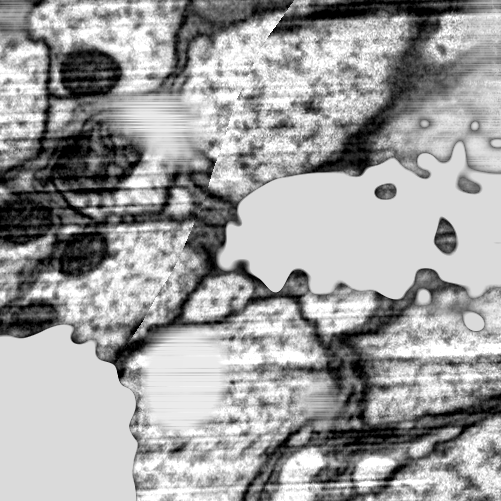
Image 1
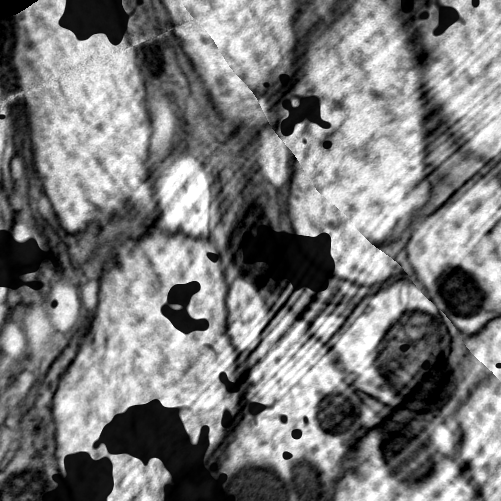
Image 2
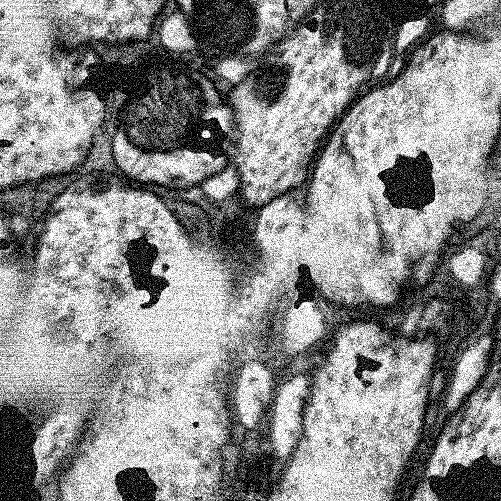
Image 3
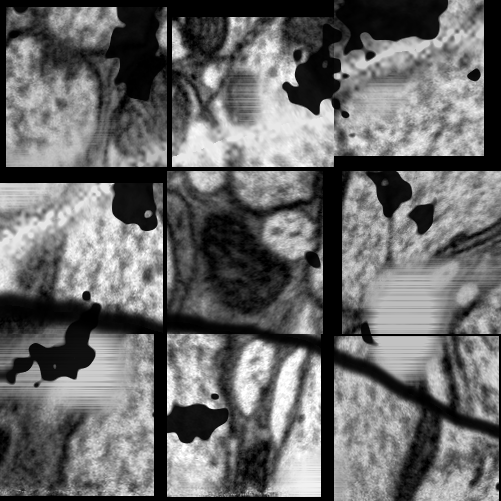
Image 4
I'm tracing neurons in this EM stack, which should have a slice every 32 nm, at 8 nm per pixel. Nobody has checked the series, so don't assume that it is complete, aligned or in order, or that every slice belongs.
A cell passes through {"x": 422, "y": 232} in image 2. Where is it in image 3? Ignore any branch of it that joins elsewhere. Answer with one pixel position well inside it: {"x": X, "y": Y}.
{"x": 46, "y": 105}

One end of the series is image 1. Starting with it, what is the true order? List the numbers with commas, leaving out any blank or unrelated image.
1, 2, 3, 4

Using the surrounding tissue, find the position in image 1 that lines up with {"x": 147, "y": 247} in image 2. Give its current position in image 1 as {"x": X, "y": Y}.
{"x": 314, "y": 364}

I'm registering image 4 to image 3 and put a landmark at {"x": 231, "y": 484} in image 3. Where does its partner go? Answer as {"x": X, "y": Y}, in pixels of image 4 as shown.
{"x": 234, "y": 480}

